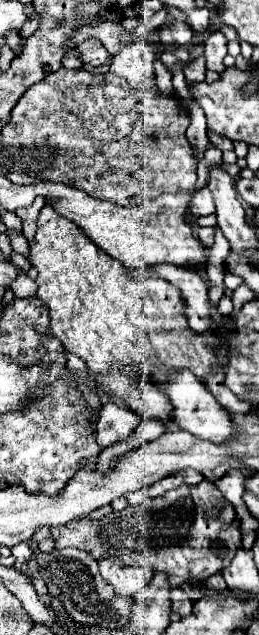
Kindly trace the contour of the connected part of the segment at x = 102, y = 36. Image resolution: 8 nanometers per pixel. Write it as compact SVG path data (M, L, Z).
M114 20L114 22L98 22L98 24L94 24L94 26L84 24L84 26L78 28L76 34L72 34L66 52L75 48L80 42L88 40L88 38L98 38L98 40L104 44L104 48L106 48L110 54L114 54L114 52L120 50L124 44L128 44L128 42L134 40L134 36L128 36L128 38L124 40L124 38L122 38L124 34L126 34L126 30L120 26L120 20Z

